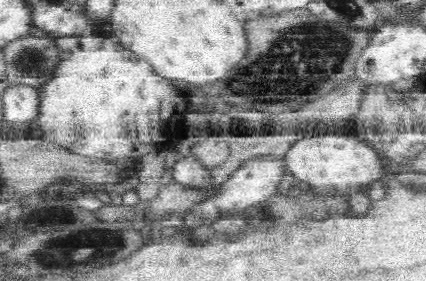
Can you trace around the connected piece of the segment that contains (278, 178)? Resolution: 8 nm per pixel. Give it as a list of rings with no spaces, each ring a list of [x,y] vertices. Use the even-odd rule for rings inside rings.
[[[254,156],[239,166],[230,176],[230,179],[222,186],[222,192],[216,196],[208,197],[204,202],[196,204],[191,210],[180,216],[180,225],[185,227],[197,227],[208,225],[226,213],[236,214],[249,207],[262,204],[269,197],[278,193],[278,185],[282,182],[284,174],[288,174],[286,159],[274,158],[274,156]]]

